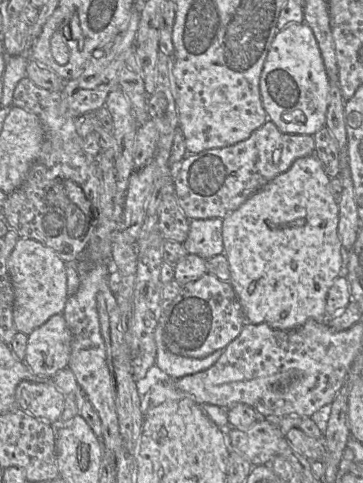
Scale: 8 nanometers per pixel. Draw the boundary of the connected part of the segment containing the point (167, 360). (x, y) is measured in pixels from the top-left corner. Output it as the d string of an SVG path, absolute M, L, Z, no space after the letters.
M162 326L154 332L157 346L156 366L168 377L179 379L209 369L221 357L224 350L217 350L203 358L184 357L171 353L164 345Z

